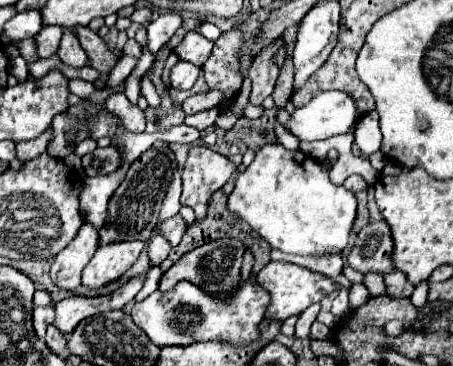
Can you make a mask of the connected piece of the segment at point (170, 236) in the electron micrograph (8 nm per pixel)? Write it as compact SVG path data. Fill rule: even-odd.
M176 214L174 218L162 222L162 224L158 226L158 232L170 242L170 246L178 246L180 240L182 240L182 236L184 236L184 232L186 232L186 228L188 228L188 226L184 224L184 220Z

